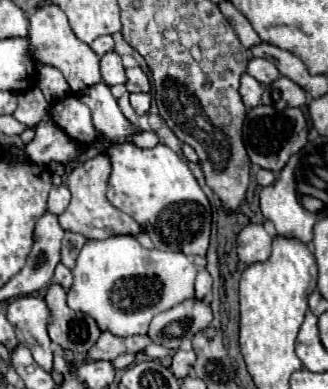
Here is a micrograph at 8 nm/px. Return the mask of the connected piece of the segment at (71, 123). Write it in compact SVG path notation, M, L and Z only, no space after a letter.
M68 96L62 102L56 102L52 108L54 122L78 144L92 144L98 138L96 128L92 128L92 118L88 106L80 104L76 96Z

